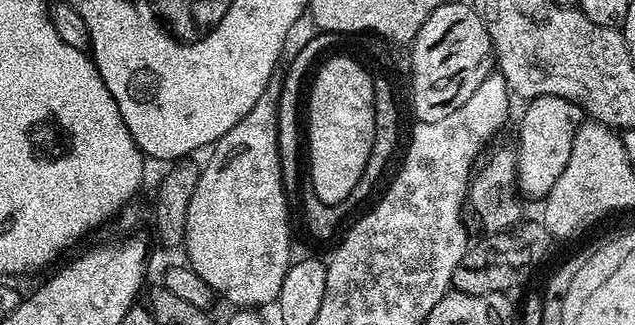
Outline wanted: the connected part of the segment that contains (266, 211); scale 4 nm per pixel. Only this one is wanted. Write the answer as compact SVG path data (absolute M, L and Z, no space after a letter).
M304 16L297 20L297 24L293 24L293 28L289 28L289 32L285 32L285 44L281 48L281 56L277 56L277 64L273 68L273 72L269 76L269 84L265 84L265 92L261 92L261 100L257 100L257 104L253 104L253 108L249 112L245 112L245 116L241 116L241 120L237 120L237 124L233 124L233 128L229 128L229 132L225 132L225 136L221 136L219 141L214 143L213 149L210 151L211 159L206 163L202 163L199 179L197 180L197 188L193 188L193 200L189 202L189 216L185 220L185 251L187 250L186 261L192 270L197 272L197 276L201 276L201 280L205 280L205 284L209 284L209 288L214 290L220 299L223 298L227 302L232 302L235 308L264 308L276 301L281 292L281 280L285 280L285 272L293 261L291 255L291 218L287 215L287 194L283 191L283 162L279 159L279 101L283 98L283 74L287 74L291 70L291 65L299 58L299 53L314 40L317 35L317 27L315 22L309 17Z

